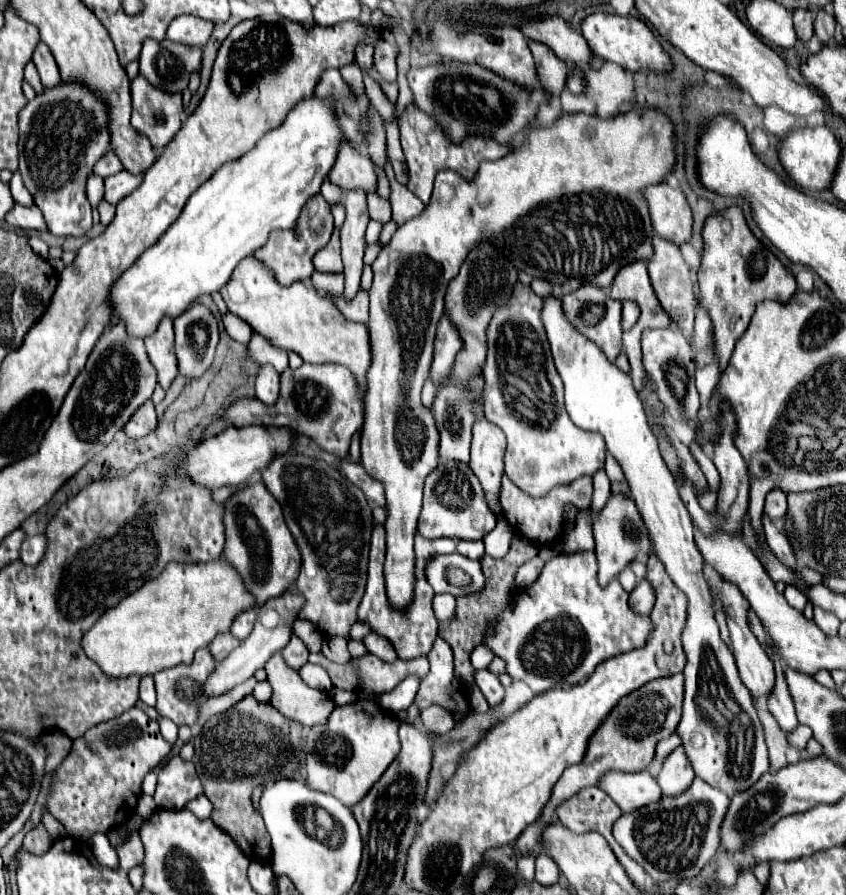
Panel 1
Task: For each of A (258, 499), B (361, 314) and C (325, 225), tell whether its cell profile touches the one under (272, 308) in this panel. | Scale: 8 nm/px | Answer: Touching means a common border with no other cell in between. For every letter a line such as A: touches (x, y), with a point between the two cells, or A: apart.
A: apart
B: touches (343, 314)
C: touches (274, 273)

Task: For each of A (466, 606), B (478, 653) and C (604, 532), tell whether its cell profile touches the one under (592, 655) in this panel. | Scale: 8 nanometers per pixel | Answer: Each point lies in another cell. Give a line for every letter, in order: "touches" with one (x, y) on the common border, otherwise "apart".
A: touches (494, 615)
B: touches (489, 649)
C: touches (596, 572)

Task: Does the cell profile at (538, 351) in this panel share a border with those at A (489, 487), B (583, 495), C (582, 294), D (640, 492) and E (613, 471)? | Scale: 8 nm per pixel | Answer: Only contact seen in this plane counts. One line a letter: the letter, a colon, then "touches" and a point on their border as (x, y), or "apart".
A: touches (504, 439)
B: touches (548, 490)
C: apart
D: touches (562, 382)
E: touches (604, 460)

